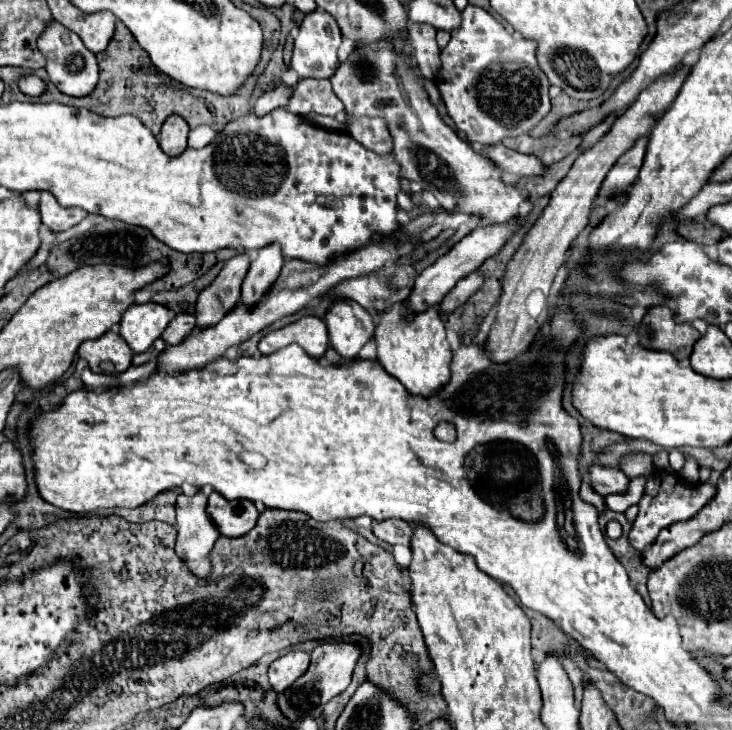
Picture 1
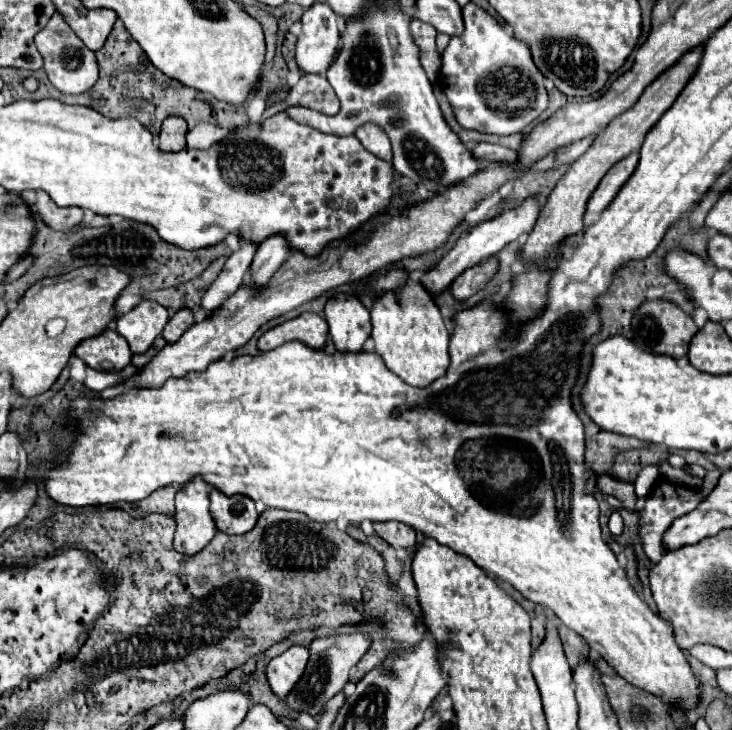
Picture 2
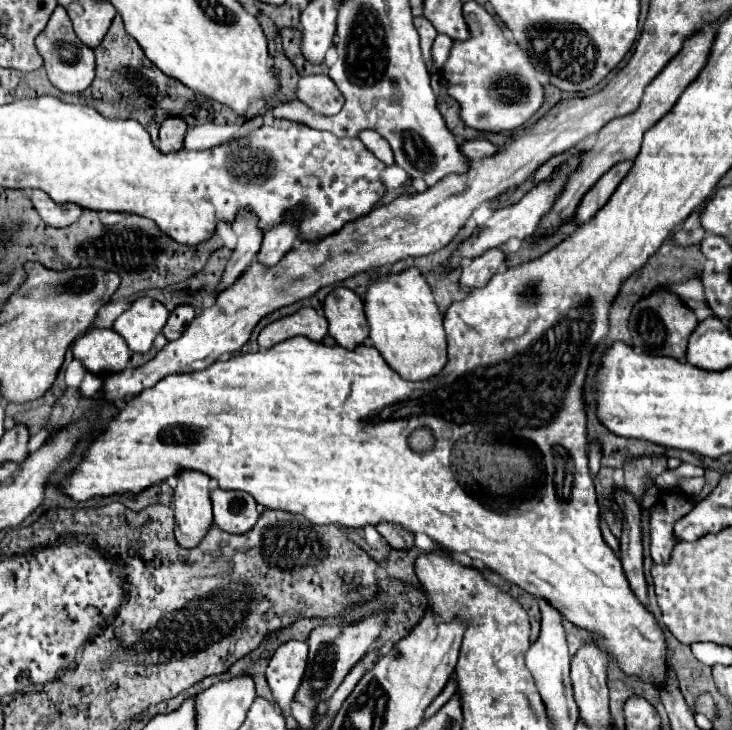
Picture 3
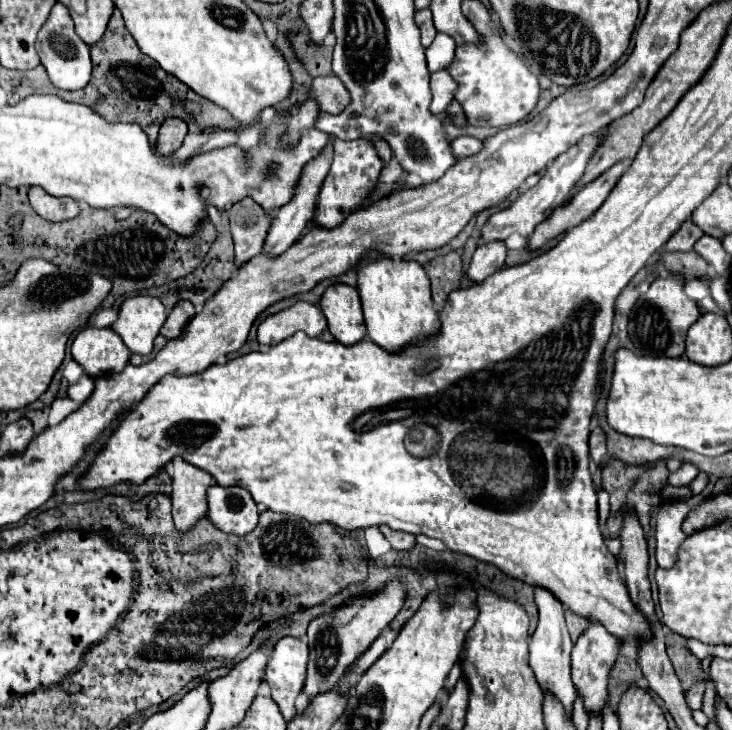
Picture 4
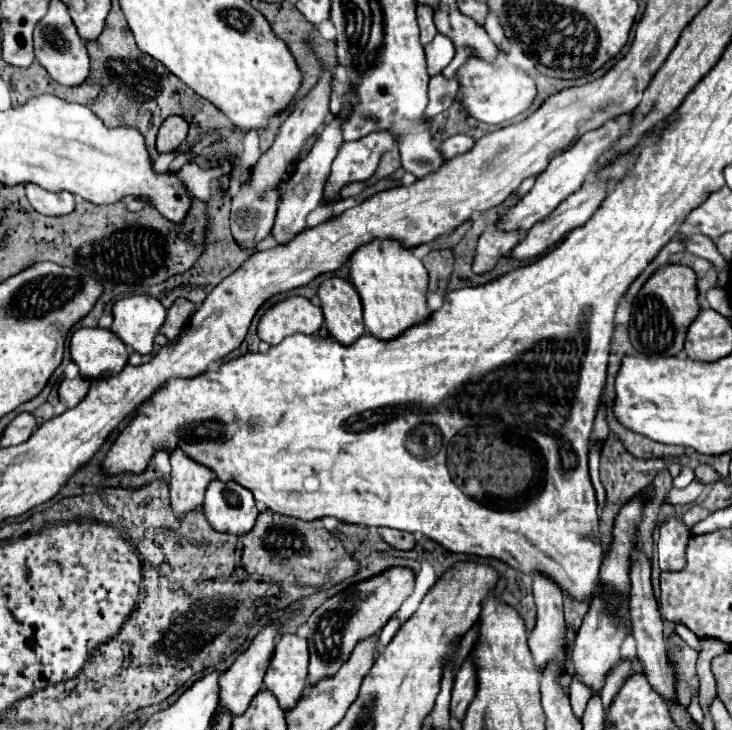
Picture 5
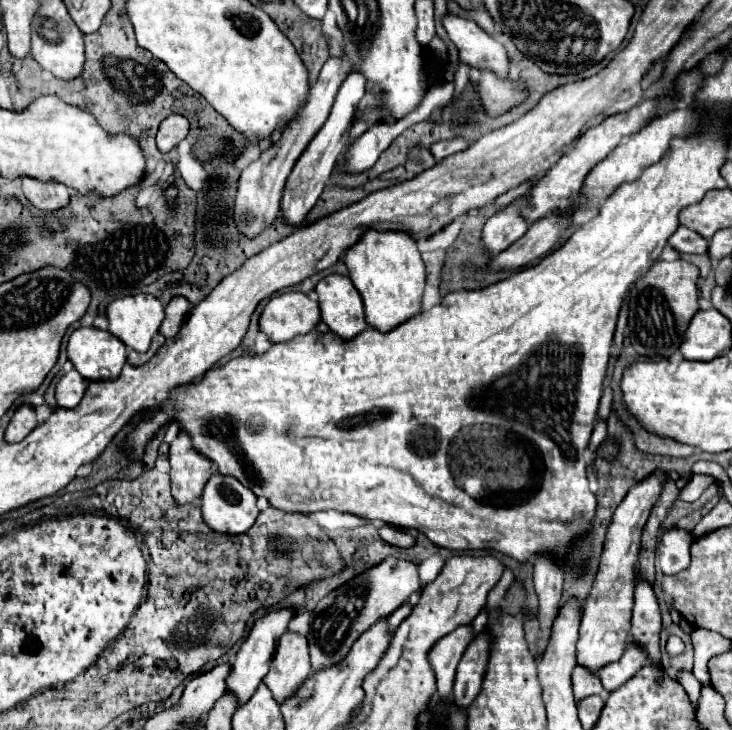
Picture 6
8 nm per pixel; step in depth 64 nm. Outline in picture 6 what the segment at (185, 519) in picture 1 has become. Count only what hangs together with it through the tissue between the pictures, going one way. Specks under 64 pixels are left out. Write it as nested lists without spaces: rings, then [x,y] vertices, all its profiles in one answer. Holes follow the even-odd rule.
[[[180,432],[170,444],[170,480],[172,480],[172,496],[178,504],[196,502],[202,494],[204,484],[216,472],[216,466],[200,452],[194,452],[192,438],[188,432]]]

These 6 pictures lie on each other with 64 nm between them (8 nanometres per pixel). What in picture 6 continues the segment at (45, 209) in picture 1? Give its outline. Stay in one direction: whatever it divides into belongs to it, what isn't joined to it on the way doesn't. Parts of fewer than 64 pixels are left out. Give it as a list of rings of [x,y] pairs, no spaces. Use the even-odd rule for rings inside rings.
[[[22,176],[22,190],[26,198],[40,210],[58,210],[68,204],[72,190],[66,184],[56,184],[56,180],[32,180],[32,176]]]

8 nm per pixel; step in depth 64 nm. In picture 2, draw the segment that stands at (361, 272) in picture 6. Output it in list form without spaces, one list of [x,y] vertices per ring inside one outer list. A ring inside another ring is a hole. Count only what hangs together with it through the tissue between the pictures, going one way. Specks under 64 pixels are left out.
[[[408,278],[396,292],[386,290],[372,298],[372,340],[376,342],[376,354],[382,356],[388,370],[400,376],[406,384],[428,386],[440,378],[450,366],[448,356],[448,330],[440,316],[440,310],[420,280]]]

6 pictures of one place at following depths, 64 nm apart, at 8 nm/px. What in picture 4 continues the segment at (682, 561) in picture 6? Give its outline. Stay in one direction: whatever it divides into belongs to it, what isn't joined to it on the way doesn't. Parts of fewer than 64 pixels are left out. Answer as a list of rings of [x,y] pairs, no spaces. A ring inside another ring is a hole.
[[[664,502],[656,512],[656,562],[660,568],[672,568],[676,564],[678,548],[686,538],[682,522],[688,512],[686,502]]]

